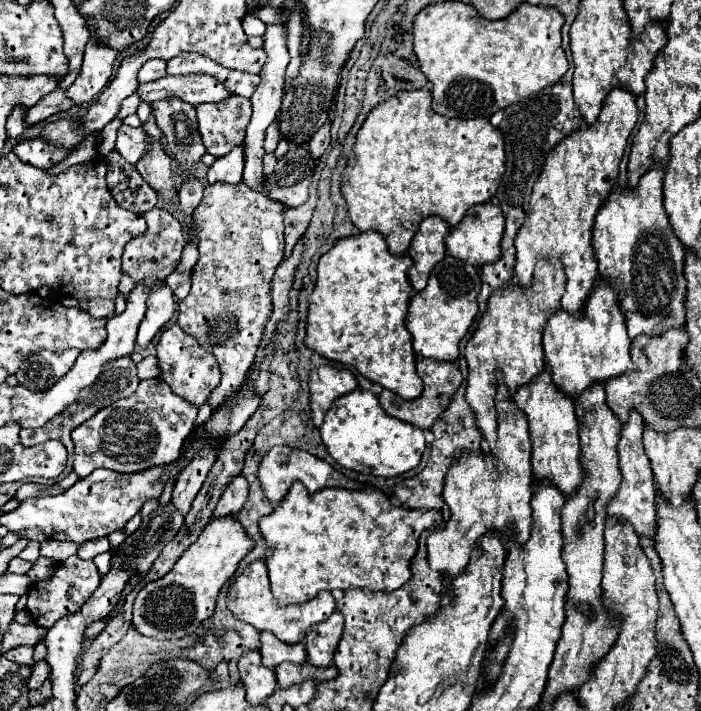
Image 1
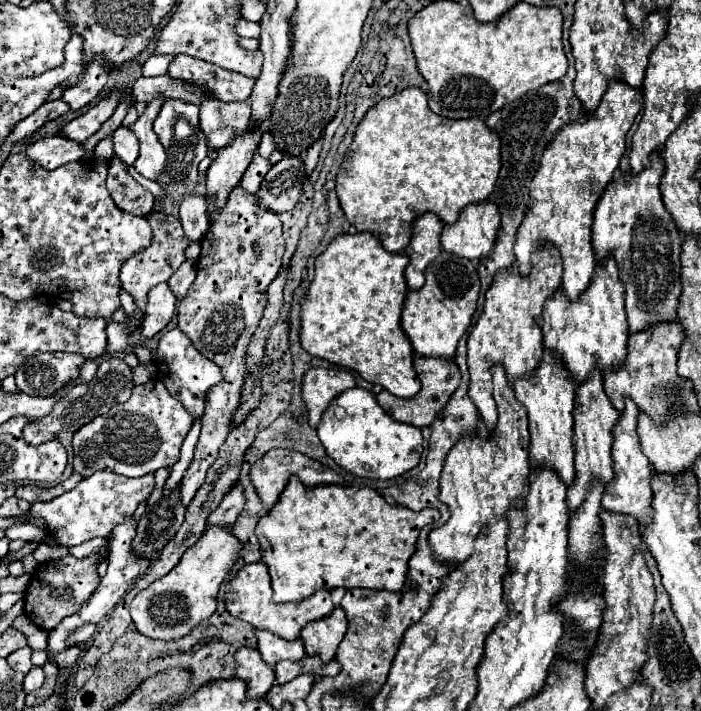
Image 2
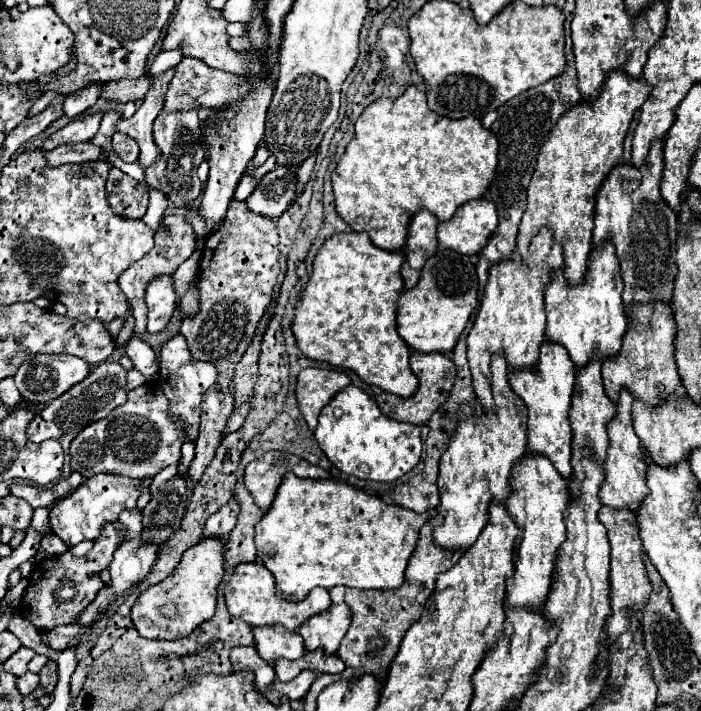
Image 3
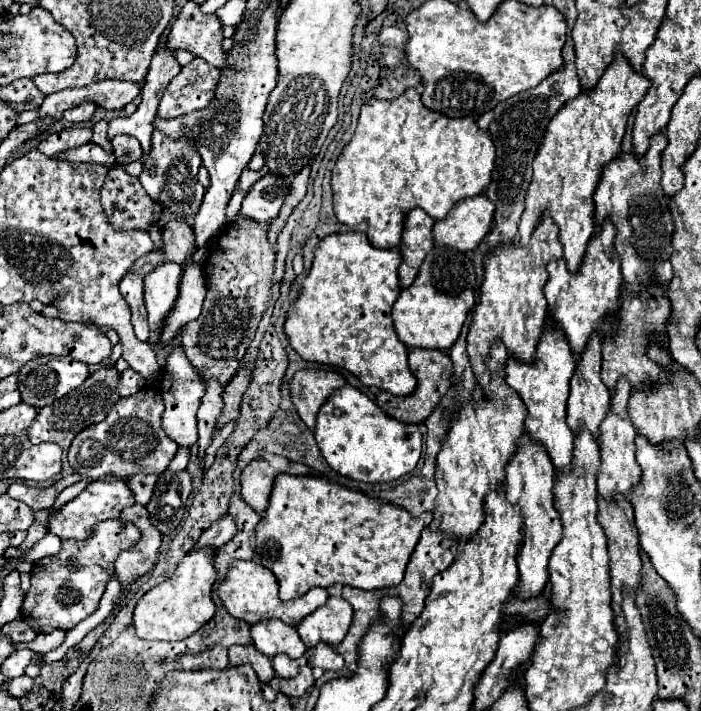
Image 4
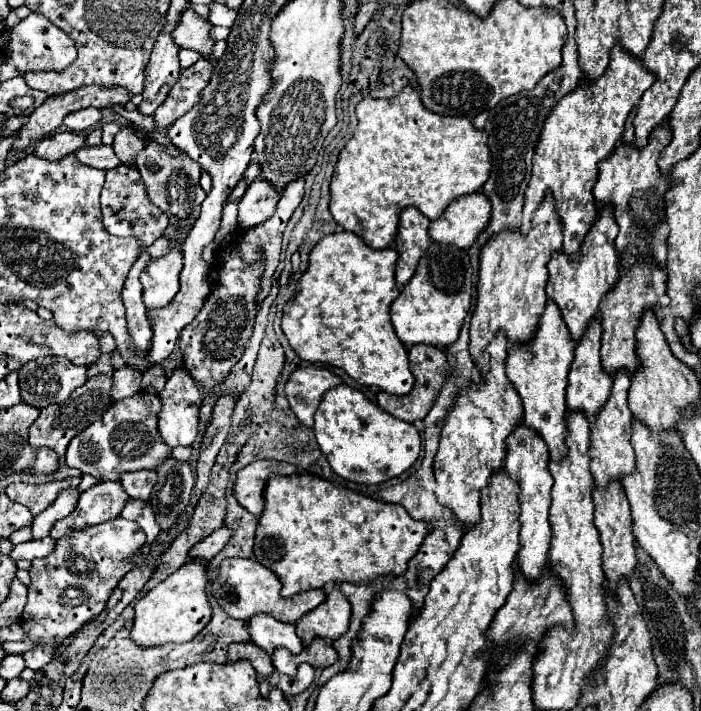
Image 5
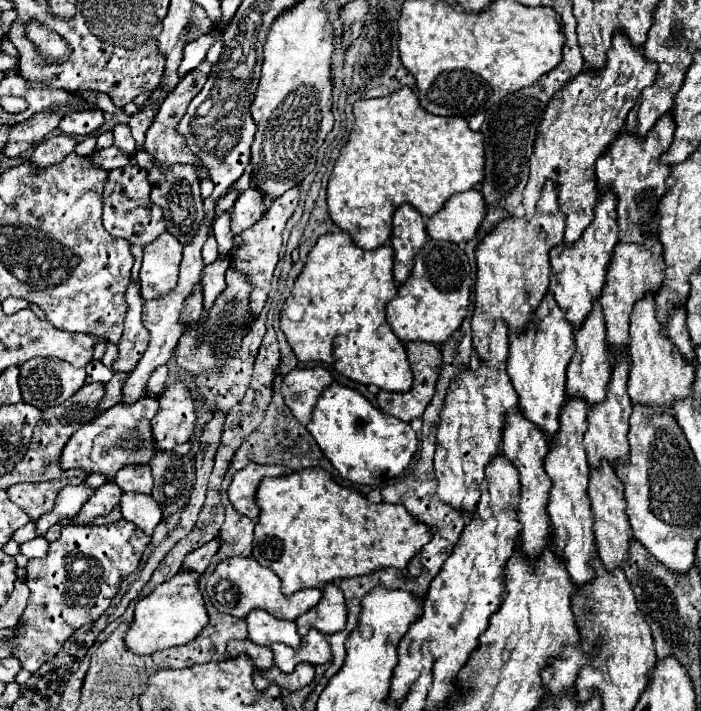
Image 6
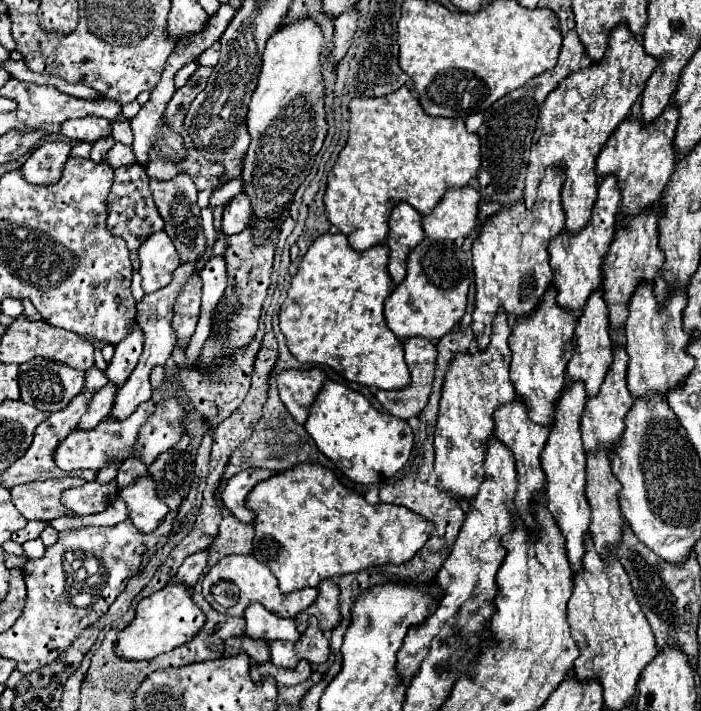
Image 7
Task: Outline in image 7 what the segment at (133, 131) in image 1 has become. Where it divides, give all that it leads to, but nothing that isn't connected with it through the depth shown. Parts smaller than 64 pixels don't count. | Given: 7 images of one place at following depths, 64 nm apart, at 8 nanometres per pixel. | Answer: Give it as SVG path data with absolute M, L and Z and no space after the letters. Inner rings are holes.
M118 120L118 122L114 122L114 124L112 124L112 136L114 136L116 142L132 146L132 130L130 130L130 122L128 122L128 120Z

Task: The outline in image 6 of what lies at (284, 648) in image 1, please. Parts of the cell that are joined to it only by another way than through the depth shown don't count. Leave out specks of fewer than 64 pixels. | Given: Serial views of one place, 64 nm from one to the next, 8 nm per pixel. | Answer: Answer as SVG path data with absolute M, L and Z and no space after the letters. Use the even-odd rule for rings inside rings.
M252 610L246 616L248 636L260 646L272 646L276 642L288 644L290 648L300 648L300 636L296 624L288 620L278 620L276 616L264 610Z

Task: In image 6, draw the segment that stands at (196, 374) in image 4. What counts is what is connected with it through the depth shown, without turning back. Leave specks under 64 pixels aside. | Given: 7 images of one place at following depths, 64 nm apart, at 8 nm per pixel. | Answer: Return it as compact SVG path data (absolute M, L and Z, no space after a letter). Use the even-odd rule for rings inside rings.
M174 380L158 398L160 410L152 420L158 448L172 450L176 444L190 442L196 426L196 398L182 380Z

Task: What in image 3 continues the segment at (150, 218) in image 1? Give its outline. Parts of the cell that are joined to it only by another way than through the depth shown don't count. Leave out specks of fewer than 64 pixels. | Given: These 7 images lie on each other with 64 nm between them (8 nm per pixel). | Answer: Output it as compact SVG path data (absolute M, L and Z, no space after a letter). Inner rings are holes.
M176 214L176 216L164 216L164 218L160 220L160 226L158 226L156 234L154 234L154 242L156 242L154 248L152 248L148 254L144 254L138 262L130 264L130 268L124 270L124 274L120 274L120 280L118 280L120 290L126 294L128 302L130 302L132 308L134 308L136 334L146 332L146 312L148 312L148 308L146 308L144 294L146 294L148 284L150 284L156 276L164 276L164 274L170 274L170 276L172 276L172 274L176 272L176 268L178 268L184 260L188 260L188 258L192 256L192 252L194 252L194 232L192 232L192 228L184 222L184 218L182 218L180 214Z

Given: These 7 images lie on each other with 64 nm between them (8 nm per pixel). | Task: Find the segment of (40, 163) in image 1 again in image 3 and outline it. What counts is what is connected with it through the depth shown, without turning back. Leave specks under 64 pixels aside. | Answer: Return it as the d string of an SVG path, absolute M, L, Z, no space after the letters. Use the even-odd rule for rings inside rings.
M88 142L84 144L60 144L54 150L44 150L40 148L42 156L50 166L60 166L68 162L88 162L88 160L100 160L100 148L92 146Z

